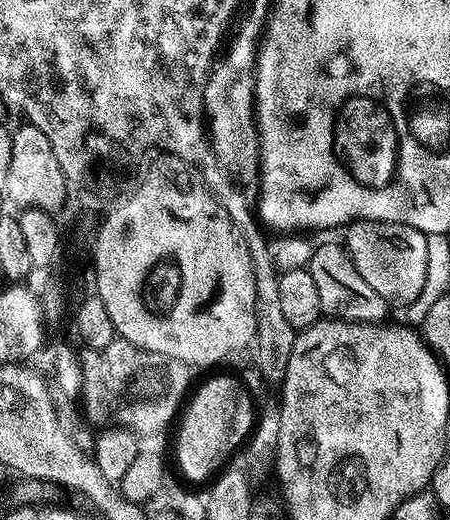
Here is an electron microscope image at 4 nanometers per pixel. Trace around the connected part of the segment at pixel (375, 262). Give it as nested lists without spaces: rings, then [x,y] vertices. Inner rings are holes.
[[[355,220],[344,229],[343,246],[355,262],[355,270],[363,274],[363,279],[375,294],[382,296],[390,305],[404,306],[415,302],[415,297],[423,290],[427,278],[427,242],[424,232],[411,226],[379,222],[378,220]]]

